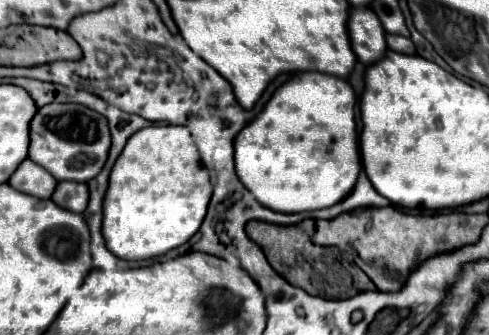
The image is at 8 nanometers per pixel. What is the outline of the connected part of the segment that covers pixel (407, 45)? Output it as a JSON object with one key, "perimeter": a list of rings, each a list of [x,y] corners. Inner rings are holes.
{"perimeter":[[[386,34],[386,44],[388,44],[388,48],[394,50],[394,52],[402,52],[402,54],[414,54],[414,52],[416,52],[412,40],[410,40],[410,38],[404,38],[404,36]]]}

